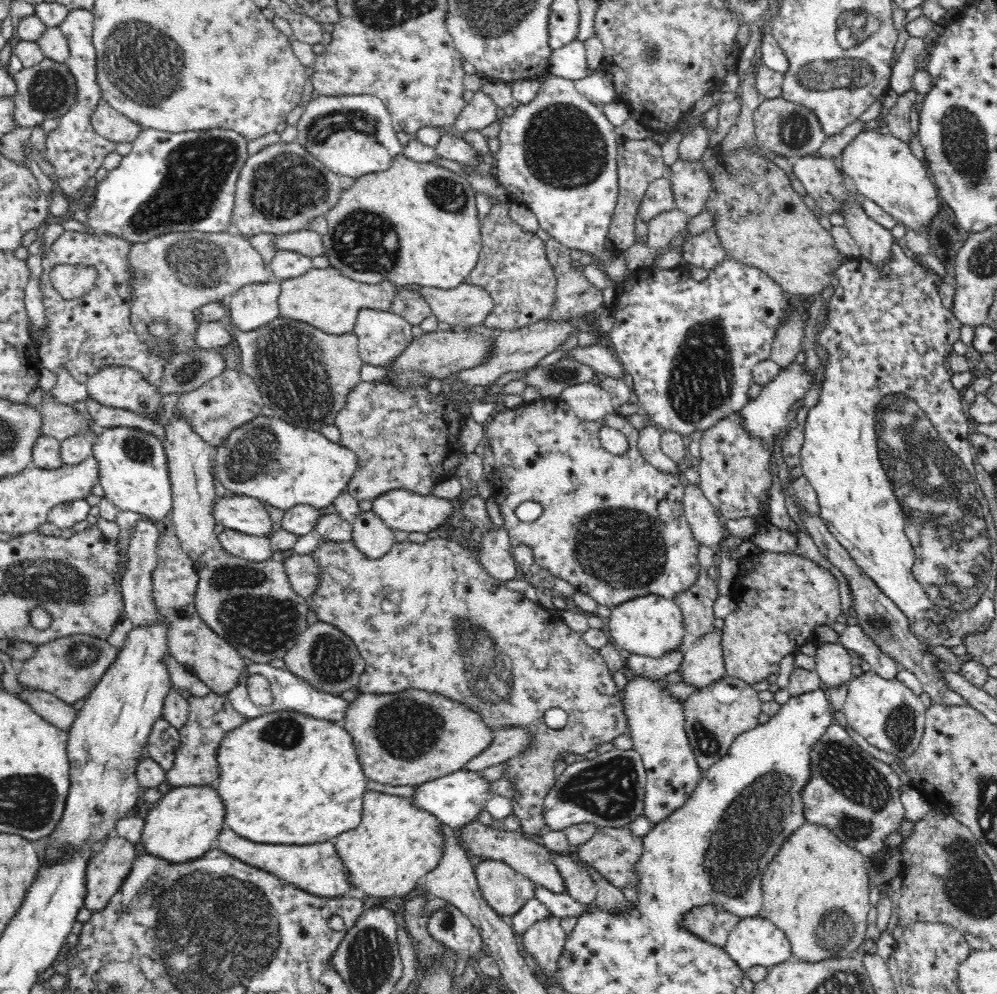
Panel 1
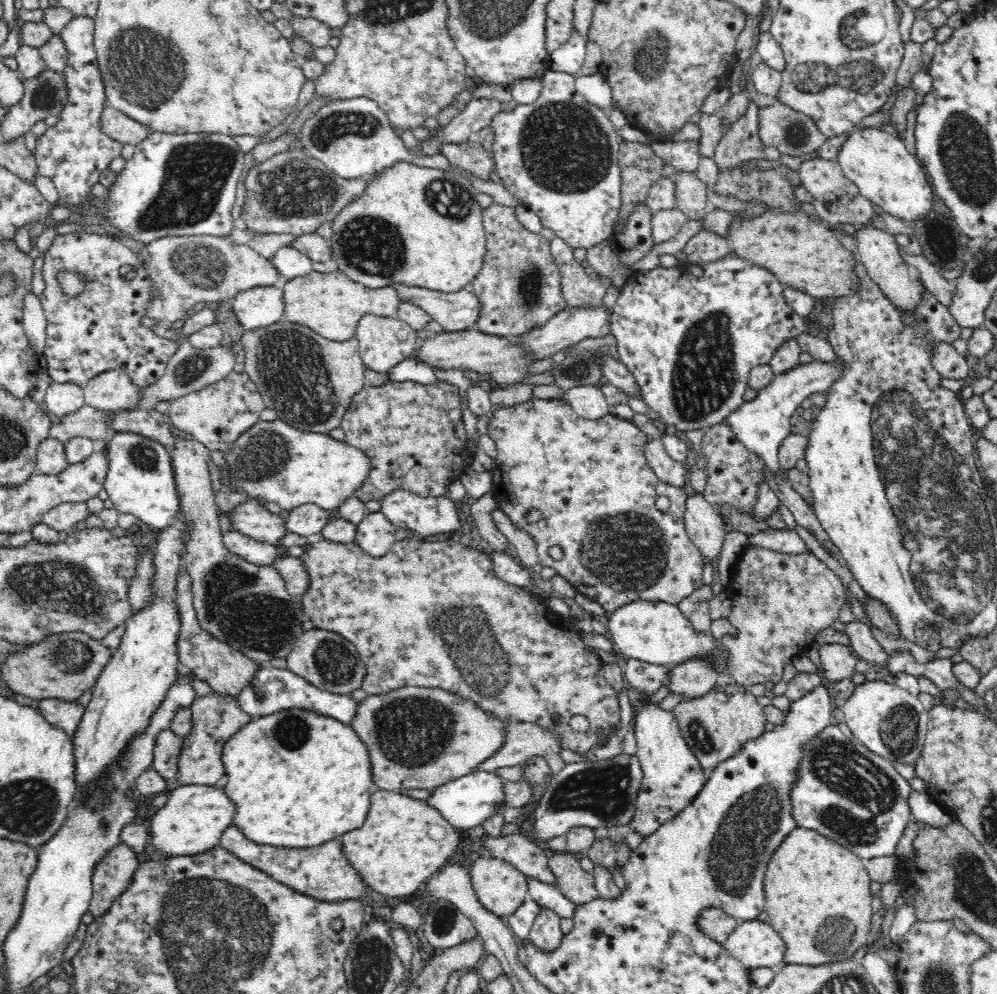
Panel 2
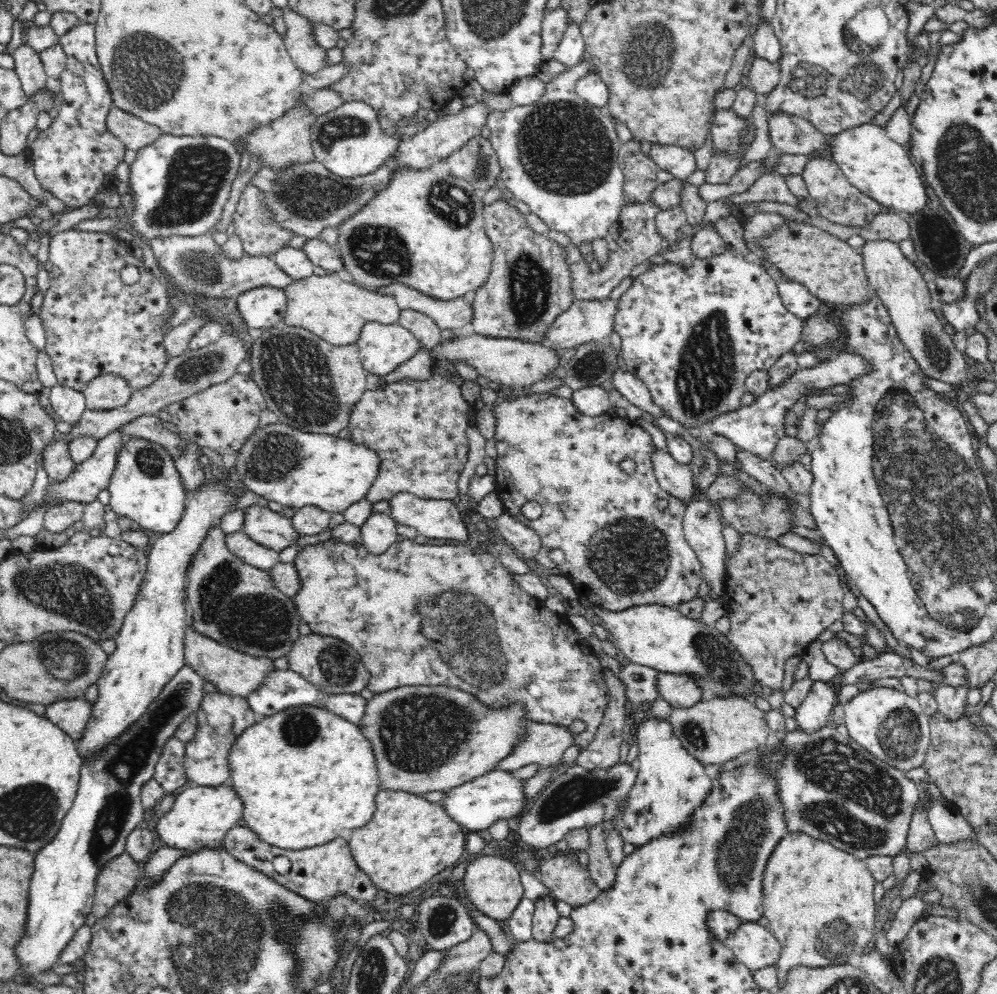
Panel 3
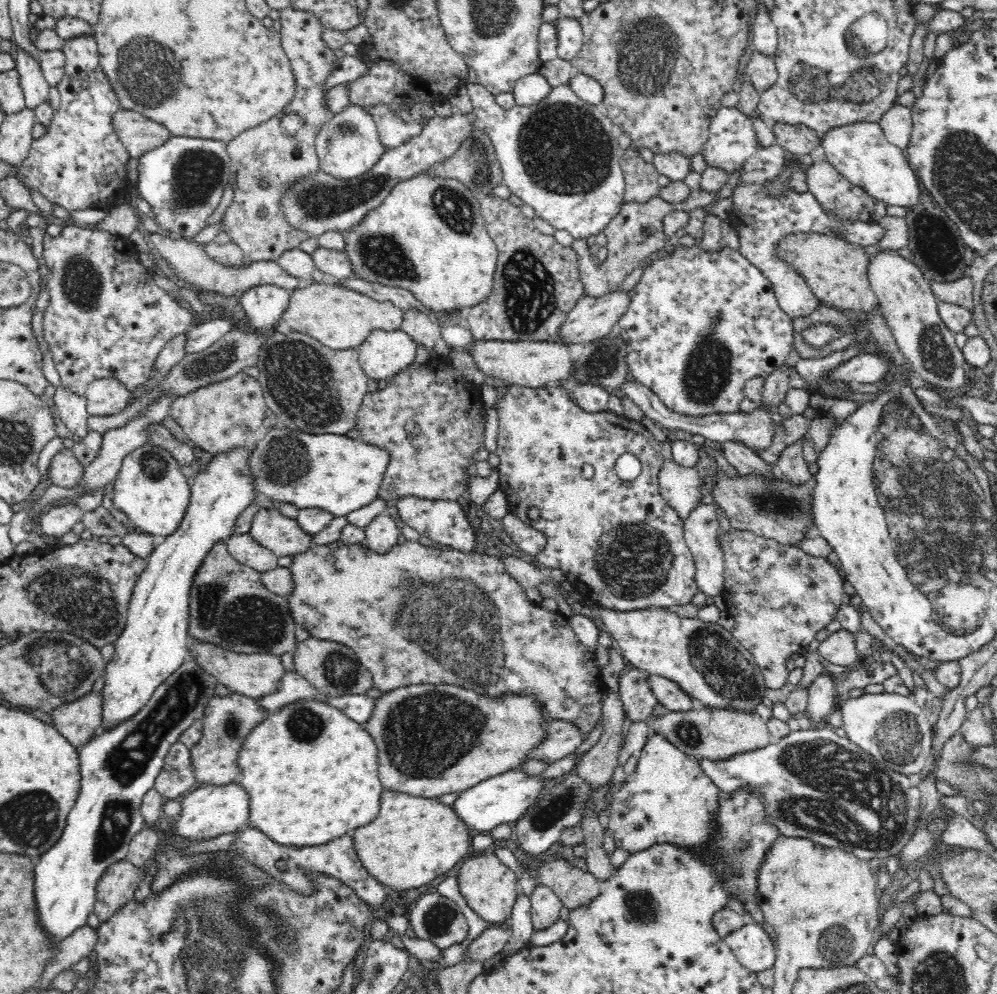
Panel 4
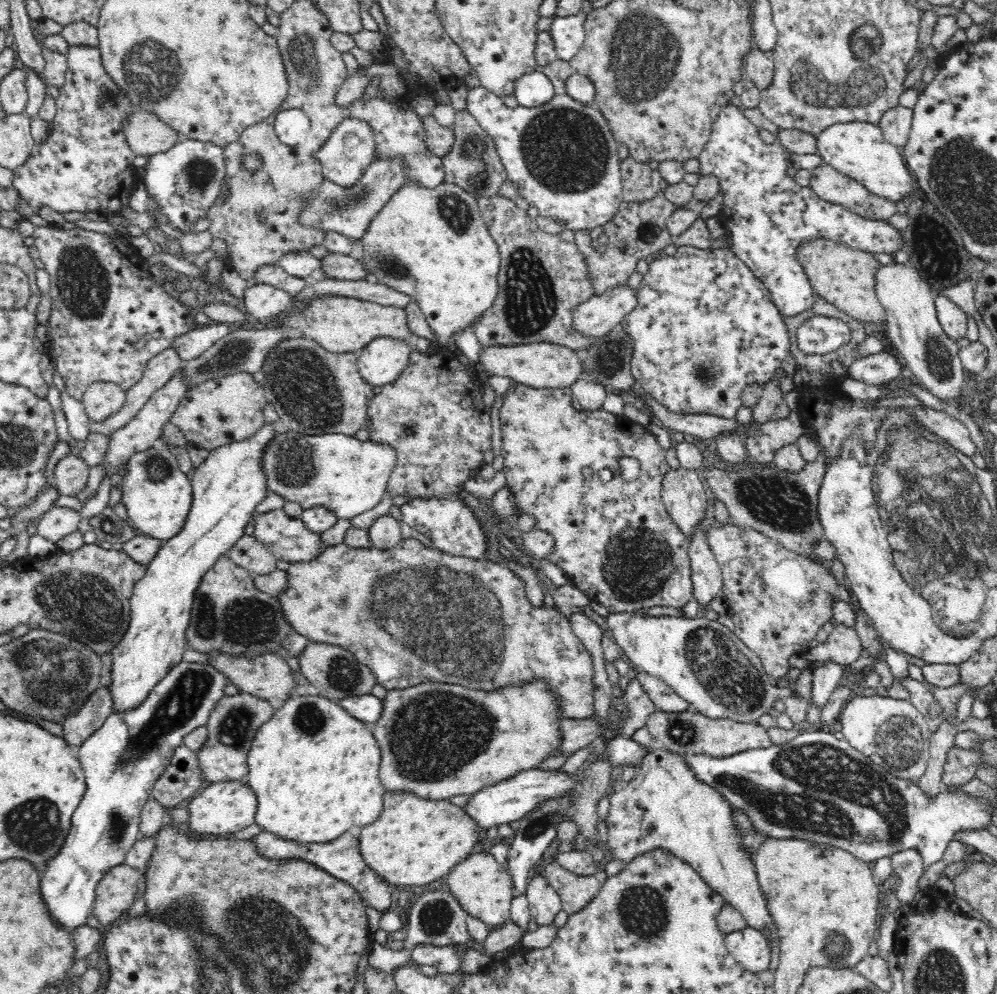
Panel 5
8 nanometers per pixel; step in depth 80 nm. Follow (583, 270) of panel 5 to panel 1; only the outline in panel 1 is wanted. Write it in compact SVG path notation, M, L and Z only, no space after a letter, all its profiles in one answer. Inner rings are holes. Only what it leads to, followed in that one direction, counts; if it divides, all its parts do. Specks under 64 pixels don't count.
M494 203L481 222L483 245L477 265L468 282L484 288L492 299L492 312L484 318L483 328L515 331L547 320L555 305L557 278L547 257L545 243L536 233L526 232L510 218L508 204Z

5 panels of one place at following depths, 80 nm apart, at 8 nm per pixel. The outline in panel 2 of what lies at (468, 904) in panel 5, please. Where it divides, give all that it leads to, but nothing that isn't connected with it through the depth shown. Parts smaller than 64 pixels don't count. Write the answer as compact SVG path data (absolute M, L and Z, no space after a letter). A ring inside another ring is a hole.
M488 854L480 857L471 864L468 869L470 875L470 886L476 893L476 899L484 905L490 913L507 918L516 912L522 903L530 898L526 875L522 874L515 866L500 858L489 856Z

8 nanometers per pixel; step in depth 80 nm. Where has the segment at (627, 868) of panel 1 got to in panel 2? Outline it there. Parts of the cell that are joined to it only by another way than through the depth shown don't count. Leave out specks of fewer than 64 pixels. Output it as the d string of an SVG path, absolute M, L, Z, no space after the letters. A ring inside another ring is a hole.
M606 827L594 829L595 839L593 845L583 854L587 855L594 864L601 864L611 872L614 872L618 866L624 864L624 860L632 854L632 850L626 846L626 843L616 847L614 842L608 837Z

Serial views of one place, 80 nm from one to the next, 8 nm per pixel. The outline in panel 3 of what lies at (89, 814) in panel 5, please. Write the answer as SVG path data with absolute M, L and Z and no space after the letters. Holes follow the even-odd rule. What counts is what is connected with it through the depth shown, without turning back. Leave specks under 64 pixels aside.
M184 665L161 689L160 695L148 704L140 718L128 726L120 736L116 736L102 750L83 758L80 770L79 787L72 808L63 818L60 832L41 851L35 853L35 869L29 884L28 920L24 938L16 947L15 953L23 966L23 972L30 977L34 972L42 972L58 962L60 952L72 940L72 936L84 926L86 916L92 912L95 884L99 872L110 860L125 853L129 834L138 829L144 820L144 807L141 803L142 787L153 778L155 768L161 759L164 745L175 736L176 730L190 715L200 708L205 692L204 677L196 669Z

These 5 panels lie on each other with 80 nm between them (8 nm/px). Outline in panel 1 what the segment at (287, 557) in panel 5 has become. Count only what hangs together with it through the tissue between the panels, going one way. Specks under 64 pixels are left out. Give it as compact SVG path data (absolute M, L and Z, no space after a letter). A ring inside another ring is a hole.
M234 495L215 500L213 515L217 524L252 536L271 538L276 527L261 500Z

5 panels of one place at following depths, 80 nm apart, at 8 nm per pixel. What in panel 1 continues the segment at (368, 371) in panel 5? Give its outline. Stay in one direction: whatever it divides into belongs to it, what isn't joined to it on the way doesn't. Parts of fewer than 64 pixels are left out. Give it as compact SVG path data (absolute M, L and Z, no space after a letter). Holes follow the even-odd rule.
M372 309L357 314L353 333L359 340L359 356L366 364L387 368L412 344L412 325L401 316Z

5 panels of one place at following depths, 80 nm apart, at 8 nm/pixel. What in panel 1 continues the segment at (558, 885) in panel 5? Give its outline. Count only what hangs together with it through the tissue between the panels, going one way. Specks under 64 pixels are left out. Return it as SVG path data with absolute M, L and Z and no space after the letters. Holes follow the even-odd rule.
M569 853L553 855L552 862L564 881L564 892L583 905L590 905L597 897L595 882L588 872L574 861Z

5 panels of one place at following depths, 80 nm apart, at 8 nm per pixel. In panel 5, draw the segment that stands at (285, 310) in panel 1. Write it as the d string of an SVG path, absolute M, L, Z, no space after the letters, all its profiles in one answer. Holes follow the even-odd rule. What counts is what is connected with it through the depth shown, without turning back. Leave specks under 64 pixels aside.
M324 297L316 299L301 313L286 317L286 327L298 328L304 337L315 340L325 350L336 354L350 352L357 354L366 348L372 340L380 337L400 339L412 345L414 335L409 329L407 314L404 308L384 306L373 302L348 297Z

